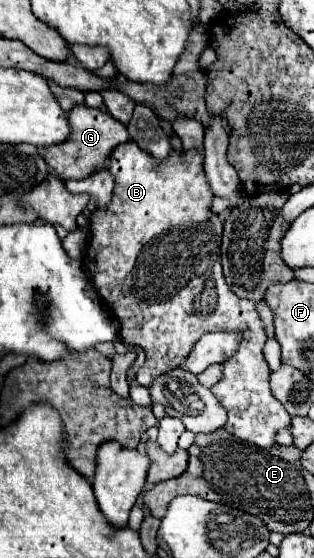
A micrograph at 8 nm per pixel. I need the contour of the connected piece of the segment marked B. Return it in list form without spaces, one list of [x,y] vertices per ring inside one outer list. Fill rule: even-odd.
[[[128,141],[128,145],[118,145],[108,161],[108,169],[116,181],[114,195],[108,203],[108,209],[98,209],[90,215],[92,237],[84,263],[92,275],[98,295],[106,305],[110,305],[112,313],[122,325],[120,339],[126,345],[142,347],[146,353],[146,361],[136,373],[136,381],[144,387],[152,385],[160,373],[176,369],[204,333],[240,331],[240,345],[236,353],[222,363],[222,379],[212,387],[212,393],[228,411],[228,421],[224,425],[226,431],[246,443],[270,449],[276,443],[276,431],[290,427],[290,415],[280,405],[280,401],[274,399],[268,385],[270,369],[262,353],[268,337],[256,311],[256,301],[236,297],[224,281],[220,265],[222,219],[210,211],[214,193],[208,185],[208,179],[204,177],[202,163],[204,159],[196,149],[182,153],[172,151],[168,161],[156,161],[156,157],[144,153],[144,149],[140,149],[134,141]]]

